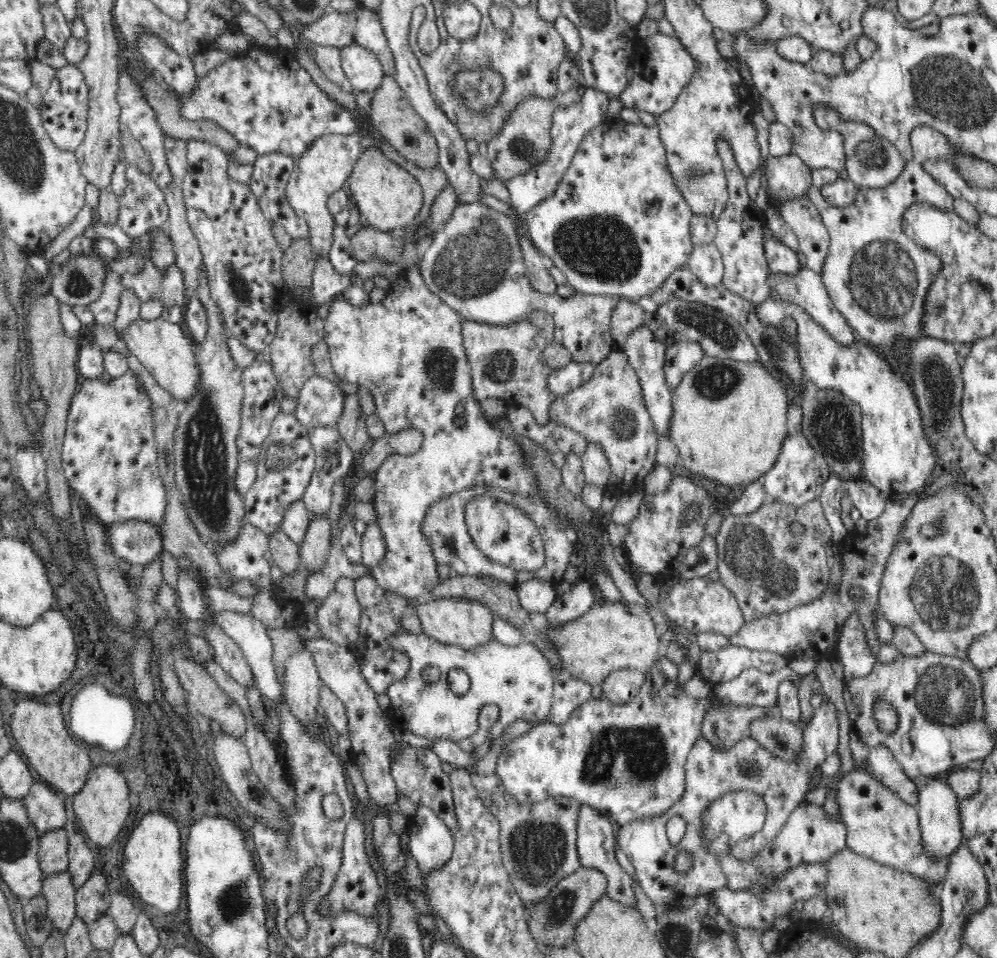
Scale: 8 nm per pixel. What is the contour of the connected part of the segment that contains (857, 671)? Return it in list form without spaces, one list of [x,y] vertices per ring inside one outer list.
[[[857,613],[849,614],[841,626],[838,657],[844,665],[845,682],[852,678],[868,676],[878,661],[866,641],[866,629]]]

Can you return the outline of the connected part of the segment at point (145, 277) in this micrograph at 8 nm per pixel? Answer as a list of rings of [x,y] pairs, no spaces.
[[[150,256],[145,258],[145,262],[144,271],[138,271],[136,275],[119,275],[122,288],[132,289],[132,293],[136,293],[138,301],[143,304],[156,300],[165,308],[184,308],[187,304],[184,274],[176,267],[176,263],[166,268],[156,267],[155,260],[150,259]]]

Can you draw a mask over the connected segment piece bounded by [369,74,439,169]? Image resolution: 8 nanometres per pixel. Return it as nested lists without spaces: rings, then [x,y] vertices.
[[[385,74],[381,85],[372,94],[369,119],[379,130],[379,136],[389,144],[392,154],[402,155],[422,169],[439,166],[437,140],[428,130],[426,121],[413,109],[394,76]]]

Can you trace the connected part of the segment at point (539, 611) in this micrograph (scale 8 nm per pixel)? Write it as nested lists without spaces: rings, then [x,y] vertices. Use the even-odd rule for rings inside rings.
[[[532,577],[516,585],[520,605],[532,617],[543,617],[552,602],[556,600],[556,585],[540,578]]]

